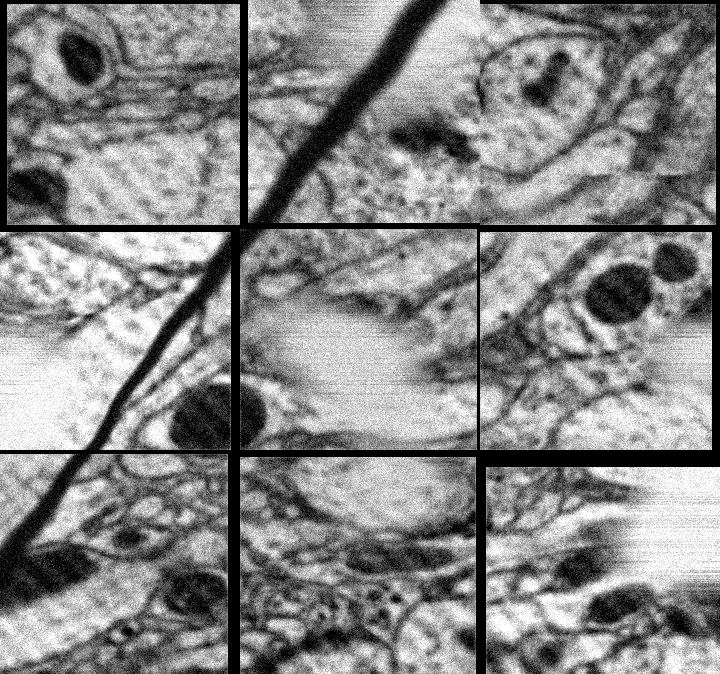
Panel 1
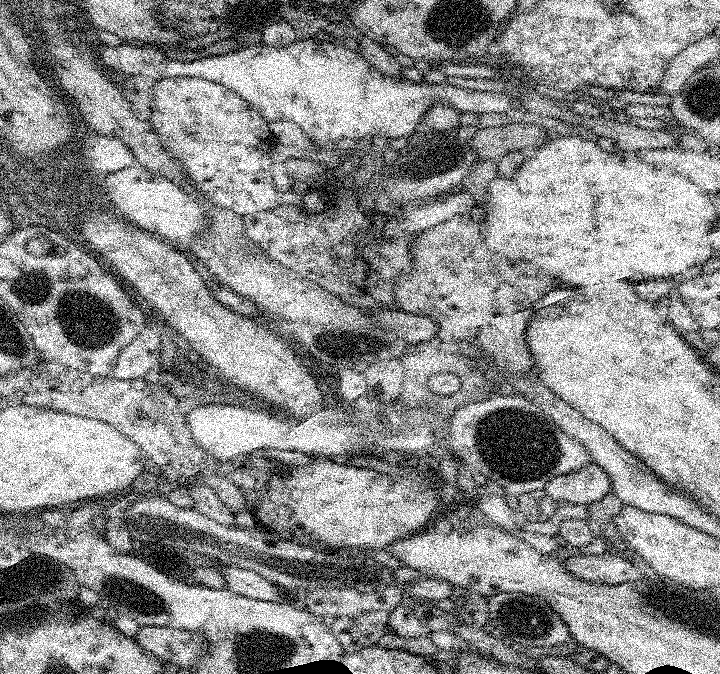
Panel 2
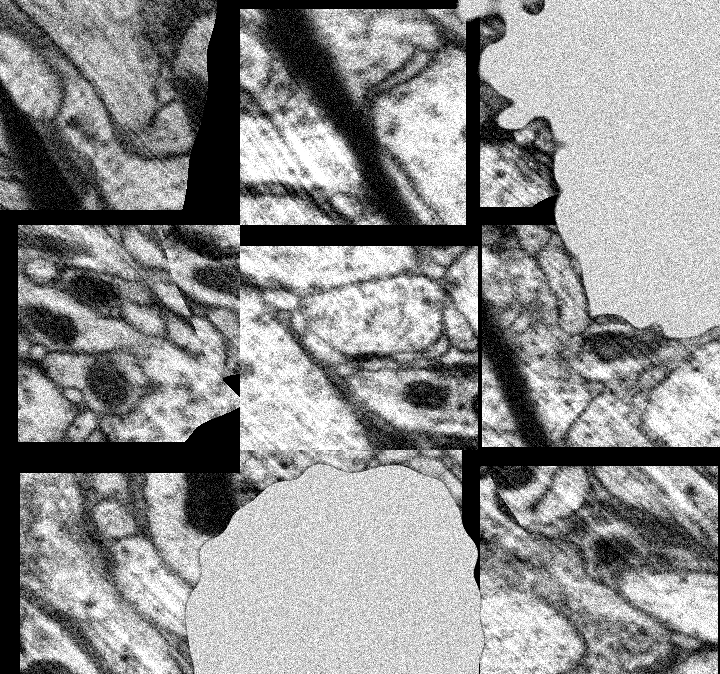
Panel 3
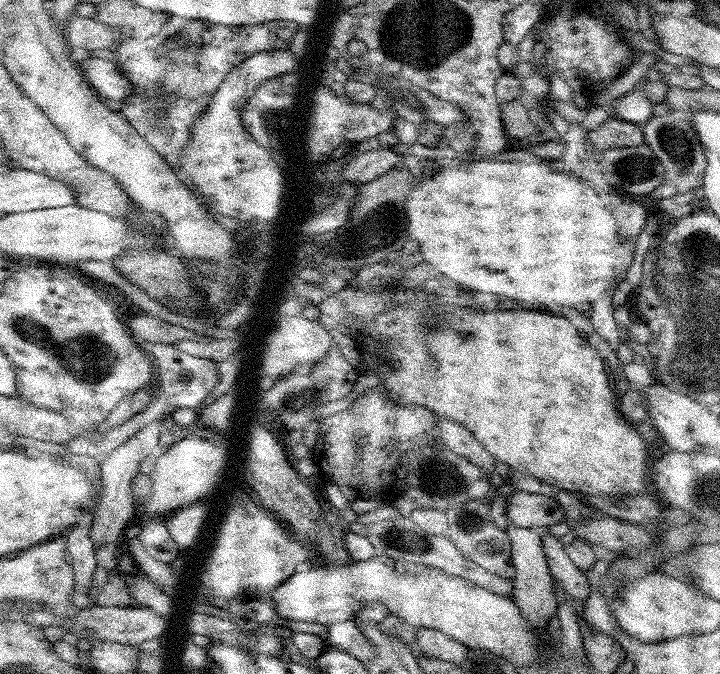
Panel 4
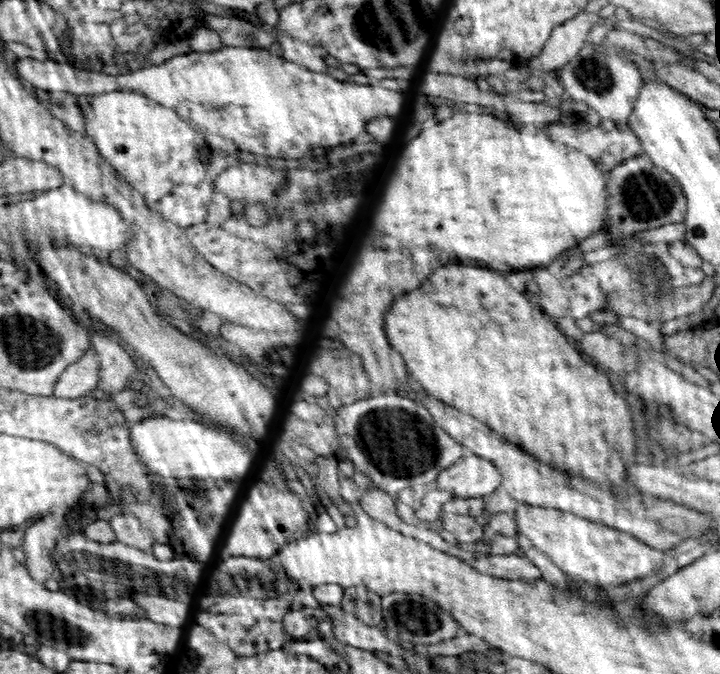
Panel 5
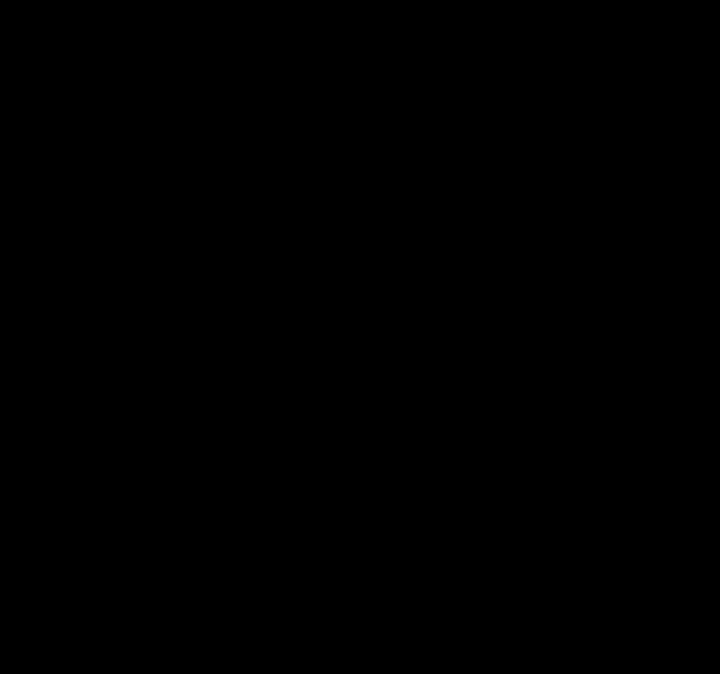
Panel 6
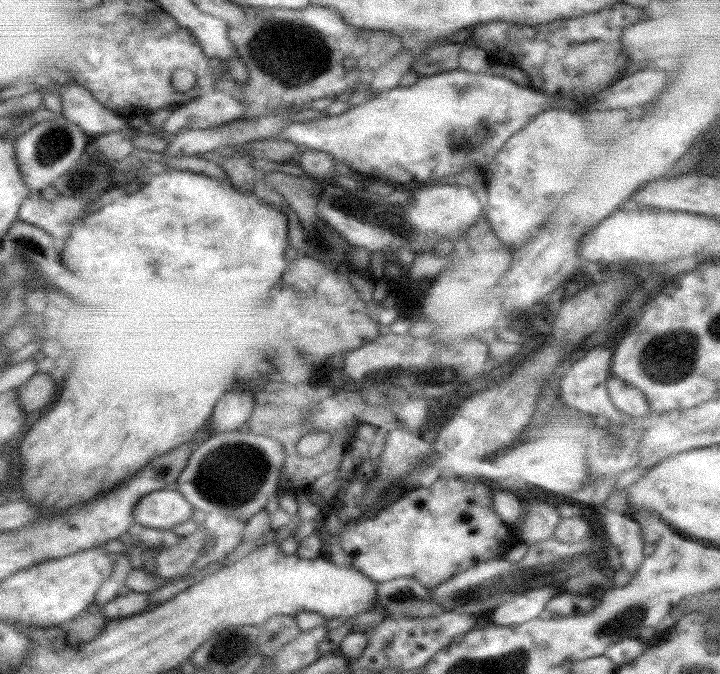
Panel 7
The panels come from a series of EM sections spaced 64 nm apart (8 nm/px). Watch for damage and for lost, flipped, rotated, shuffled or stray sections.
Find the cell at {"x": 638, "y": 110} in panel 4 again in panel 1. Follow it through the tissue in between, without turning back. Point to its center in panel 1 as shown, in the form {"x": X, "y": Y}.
{"x": 92, "y": 21}

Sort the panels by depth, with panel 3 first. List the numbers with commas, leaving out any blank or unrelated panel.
3, 1, 2, 5, 7, 4

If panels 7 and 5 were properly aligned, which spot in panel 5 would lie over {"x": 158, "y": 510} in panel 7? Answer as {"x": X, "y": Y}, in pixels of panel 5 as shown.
{"x": 477, "y": 475}

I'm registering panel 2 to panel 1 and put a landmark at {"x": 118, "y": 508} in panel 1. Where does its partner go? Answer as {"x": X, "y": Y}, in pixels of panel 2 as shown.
{"x": 607, "y": 536}

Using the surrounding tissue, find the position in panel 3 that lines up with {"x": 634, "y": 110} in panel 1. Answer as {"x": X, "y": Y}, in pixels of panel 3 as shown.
{"x": 110, "y": 520}

